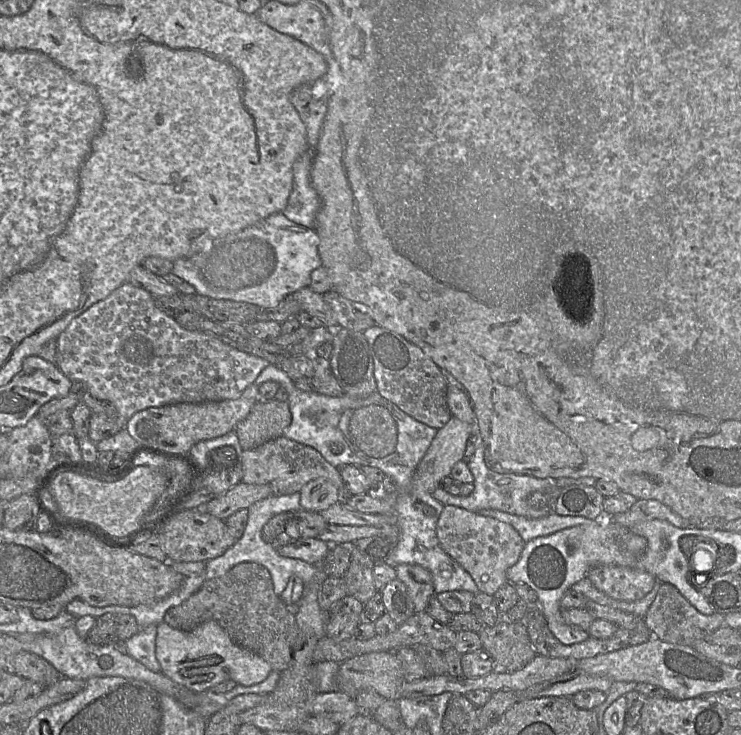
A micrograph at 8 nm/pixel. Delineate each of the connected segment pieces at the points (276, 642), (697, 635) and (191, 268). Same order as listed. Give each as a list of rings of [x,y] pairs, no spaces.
[[[256,563],[238,564],[221,577],[205,579],[189,598],[181,604],[169,608],[164,615],[164,622],[180,631],[193,630],[207,621],[215,621],[235,644],[263,658],[271,665],[273,671],[286,670],[292,663],[294,653],[304,643],[304,637],[297,626],[294,614],[273,591],[269,572]]]
[[[661,583],[647,614],[644,616],[644,622],[657,639],[693,648],[696,641],[704,639],[724,625],[724,615],[700,613],[673,585]]]
[[[278,212],[238,232],[205,240],[190,256],[175,260],[172,273],[192,285],[198,295],[274,308],[288,295],[309,286],[312,271],[322,266],[318,245],[315,229],[296,224]]]

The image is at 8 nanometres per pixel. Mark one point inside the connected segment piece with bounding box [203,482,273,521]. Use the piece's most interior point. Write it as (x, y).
(241, 496)

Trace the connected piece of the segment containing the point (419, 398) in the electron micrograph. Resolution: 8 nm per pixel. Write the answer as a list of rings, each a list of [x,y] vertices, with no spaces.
[[[378,325],[362,333],[373,361],[377,392],[415,420],[441,429],[451,418],[446,401],[448,385],[441,369],[418,346],[398,333]]]

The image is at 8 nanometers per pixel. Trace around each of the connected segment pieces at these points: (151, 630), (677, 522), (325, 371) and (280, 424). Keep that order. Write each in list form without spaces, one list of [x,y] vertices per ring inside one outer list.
[[[149,625],[139,630],[129,639],[125,640],[128,655],[142,663],[153,672],[161,672],[160,664],[156,658],[157,625]]]
[[[637,499],[627,511],[612,515],[611,520],[623,526],[633,526],[643,521],[661,519],[679,528],[689,528],[688,521],[667,505],[654,499]]]
[[[314,356],[315,376],[302,377],[293,381],[294,386],[305,392],[313,392],[331,397],[340,397],[344,394],[341,386],[334,377],[329,360]]]
[[[273,398],[258,401],[234,430],[242,450],[250,450],[282,436],[291,420],[288,402]]]

